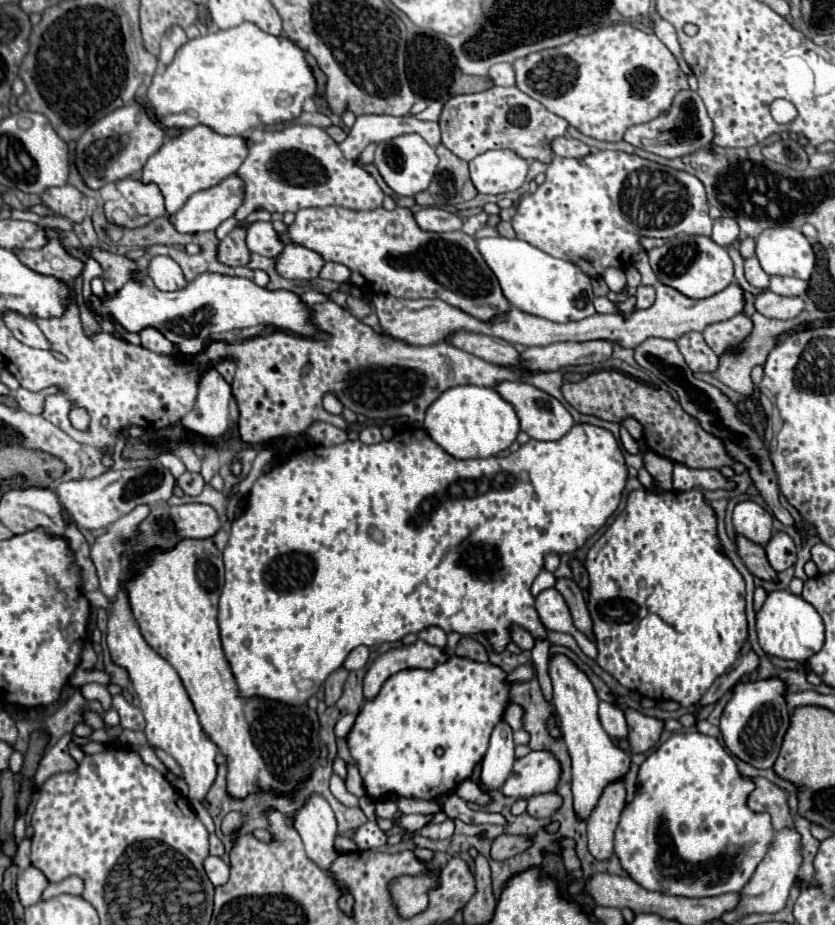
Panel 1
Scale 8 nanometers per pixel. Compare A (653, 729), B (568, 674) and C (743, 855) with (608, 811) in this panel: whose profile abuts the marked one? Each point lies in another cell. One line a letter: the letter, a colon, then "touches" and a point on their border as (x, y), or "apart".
A: apart
B: touches (601, 795)
C: touches (616, 828)

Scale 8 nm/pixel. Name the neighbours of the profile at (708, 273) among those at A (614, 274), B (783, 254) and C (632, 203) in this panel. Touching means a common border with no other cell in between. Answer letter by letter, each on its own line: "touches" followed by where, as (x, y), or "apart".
A: apart
B: apart
C: touches (689, 234)

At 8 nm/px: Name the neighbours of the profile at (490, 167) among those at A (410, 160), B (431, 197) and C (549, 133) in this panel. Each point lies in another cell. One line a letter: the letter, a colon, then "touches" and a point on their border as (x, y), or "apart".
A: apart
B: touches (471, 179)
C: touches (501, 149)

